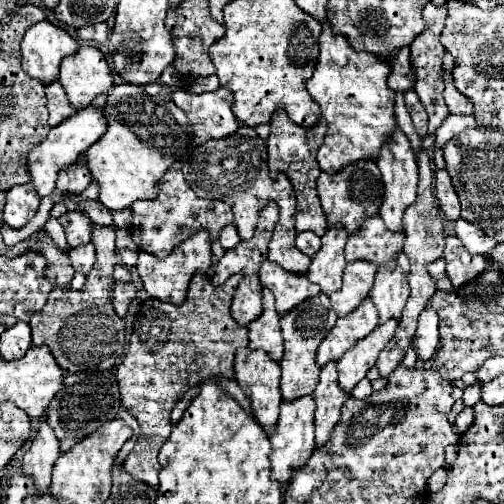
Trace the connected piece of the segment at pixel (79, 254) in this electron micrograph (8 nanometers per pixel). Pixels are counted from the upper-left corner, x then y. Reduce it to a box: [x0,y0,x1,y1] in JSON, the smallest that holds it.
[69,244,95,274]

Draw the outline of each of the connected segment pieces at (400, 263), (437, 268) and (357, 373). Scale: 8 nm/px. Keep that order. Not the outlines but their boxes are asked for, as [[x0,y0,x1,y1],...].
[[371,254,409,324],[429,258,453,292],[337,322,397,394]]

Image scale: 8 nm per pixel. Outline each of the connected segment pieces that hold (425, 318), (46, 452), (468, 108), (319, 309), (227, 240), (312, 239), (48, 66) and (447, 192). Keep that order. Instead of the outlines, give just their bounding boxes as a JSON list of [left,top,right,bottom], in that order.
[[413,306,439,360],[23,420,59,494],[443,72,473,114],[279,294,337,402],[219,226,241,250],[297,232,321,258],[21,20,77,86],[435,170,461,220]]

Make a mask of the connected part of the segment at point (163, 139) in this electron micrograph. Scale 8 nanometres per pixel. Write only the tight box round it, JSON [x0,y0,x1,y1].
[85,84,191,210]

